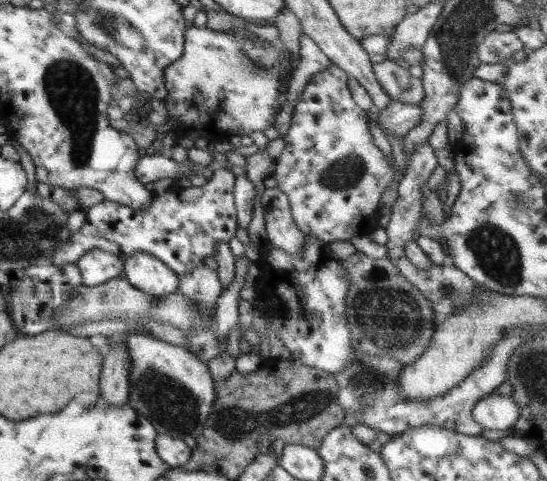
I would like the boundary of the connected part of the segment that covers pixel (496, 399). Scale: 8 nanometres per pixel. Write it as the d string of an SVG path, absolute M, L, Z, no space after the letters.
M492 393L474 405L471 415L474 422L481 424L485 430L510 430L515 426L520 411L521 408L510 396Z

